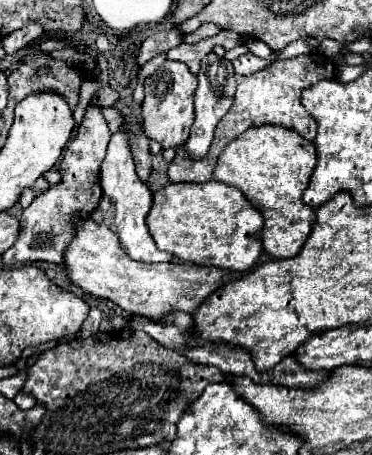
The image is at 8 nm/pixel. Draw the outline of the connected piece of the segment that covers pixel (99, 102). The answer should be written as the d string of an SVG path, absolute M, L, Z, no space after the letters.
M102 88L102 90L98 90L96 96L94 96L94 104L96 104L96 106L102 106L102 108L112 106L116 100L118 100L118 92L114 92L112 88Z

